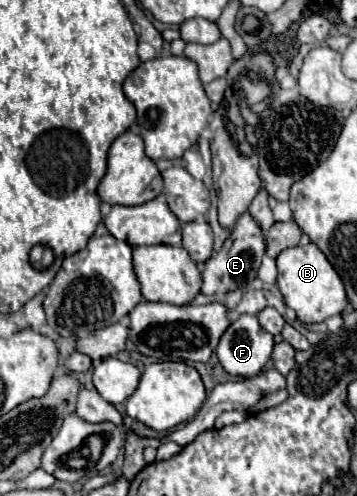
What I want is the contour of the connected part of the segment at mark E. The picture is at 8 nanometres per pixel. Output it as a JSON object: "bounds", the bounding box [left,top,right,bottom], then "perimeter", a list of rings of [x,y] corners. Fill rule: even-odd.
{"bounds":[201,212,267,296],"perimeter":[[[245,212],[237,220],[237,224],[231,230],[229,238],[225,240],[223,248],[205,262],[201,292],[207,296],[217,296],[217,294],[225,294],[229,290],[243,288],[249,282],[253,282],[253,278],[257,276],[257,270],[261,266],[261,258],[265,254],[265,248],[267,248],[267,244],[265,244],[265,236],[263,236],[261,226],[257,224],[257,220],[249,212]]]}

